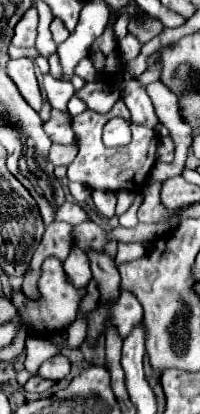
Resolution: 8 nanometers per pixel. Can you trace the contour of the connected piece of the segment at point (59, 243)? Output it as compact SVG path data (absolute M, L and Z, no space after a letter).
M54 222L46 228L42 242L38 244L38 248L32 256L31 269L24 274L24 284L21 289L24 294L28 294L28 298L36 298L36 278L40 278L40 266L42 266L44 258L56 256L58 260L64 262L70 254L72 246L74 246L72 230L74 230L74 226L68 222Z

